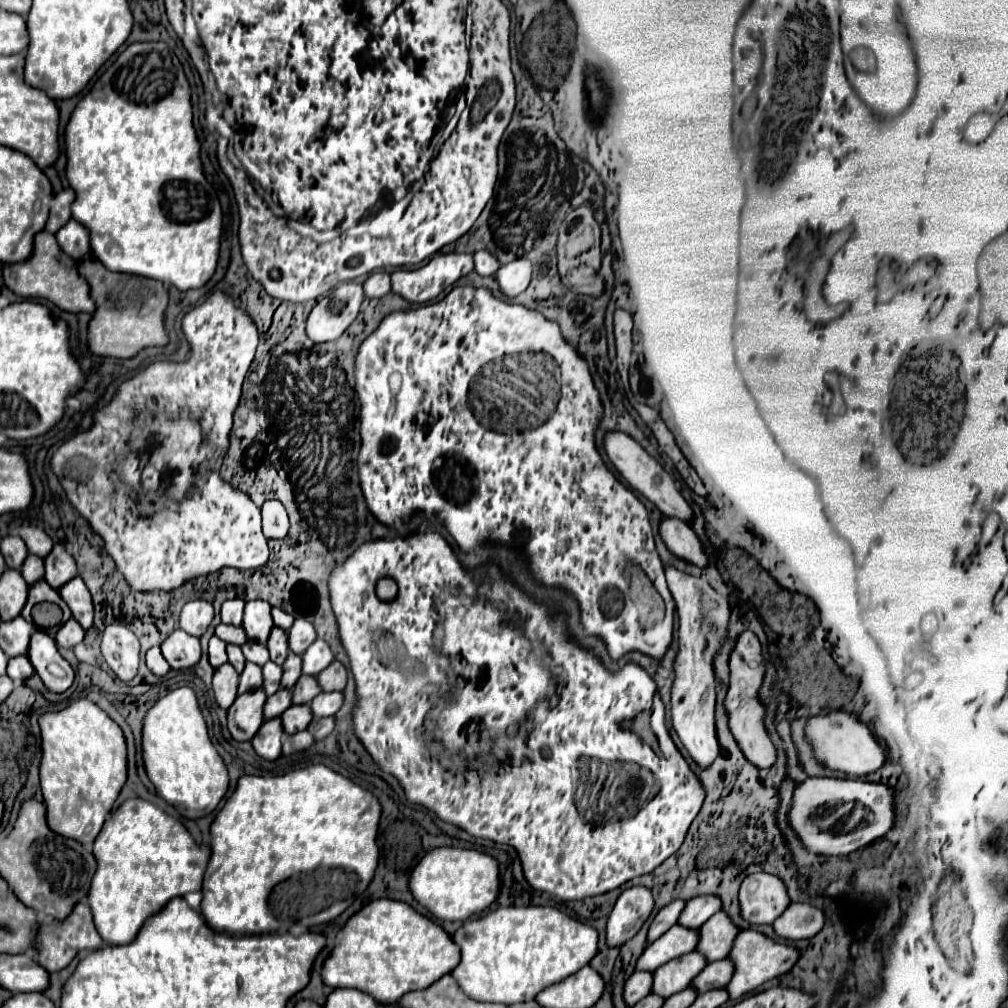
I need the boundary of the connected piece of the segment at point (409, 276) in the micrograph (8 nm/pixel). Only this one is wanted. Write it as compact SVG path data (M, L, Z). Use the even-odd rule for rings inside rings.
M437 254L421 268L393 272L391 284L395 294L401 294L413 304L425 304L471 270L473 254Z

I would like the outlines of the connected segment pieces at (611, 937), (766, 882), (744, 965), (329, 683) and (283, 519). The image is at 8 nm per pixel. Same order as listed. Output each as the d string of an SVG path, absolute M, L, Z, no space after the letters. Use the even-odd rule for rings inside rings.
M633 886L623 890L607 920L607 944L621 946L629 938L633 938L641 930L645 920L651 916L653 906L655 900L651 888Z
M757 872L743 880L739 902L743 918L751 924L773 924L791 904L785 882L767 872Z
M743 930L737 936L729 956L735 960L735 974L733 974L731 982L727 984L727 992L733 1000L737 1000L737 998L753 992L757 986L761 986L761 984L765 984L777 976L787 974L797 964L797 960L801 958L801 950L797 950L793 946L785 946L781 942L775 942L757 930Z
M333 662L321 674L317 674L317 680L319 680L323 692L343 690L347 686L347 668L341 662Z
M267 500L261 508L263 512L263 532L267 538L281 540L289 532L289 516L279 500Z

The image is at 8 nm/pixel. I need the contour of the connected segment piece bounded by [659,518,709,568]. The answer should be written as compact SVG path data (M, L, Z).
M663 518L659 532L661 532L667 548L675 556L679 556L699 568L707 568L709 558L705 554L703 542L699 540L695 530L687 522L677 520L677 518Z

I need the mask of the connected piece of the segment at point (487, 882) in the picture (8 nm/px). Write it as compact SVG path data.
M435 848L411 872L411 894L441 920L463 922L487 910L501 894L499 862L483 852L467 848Z

